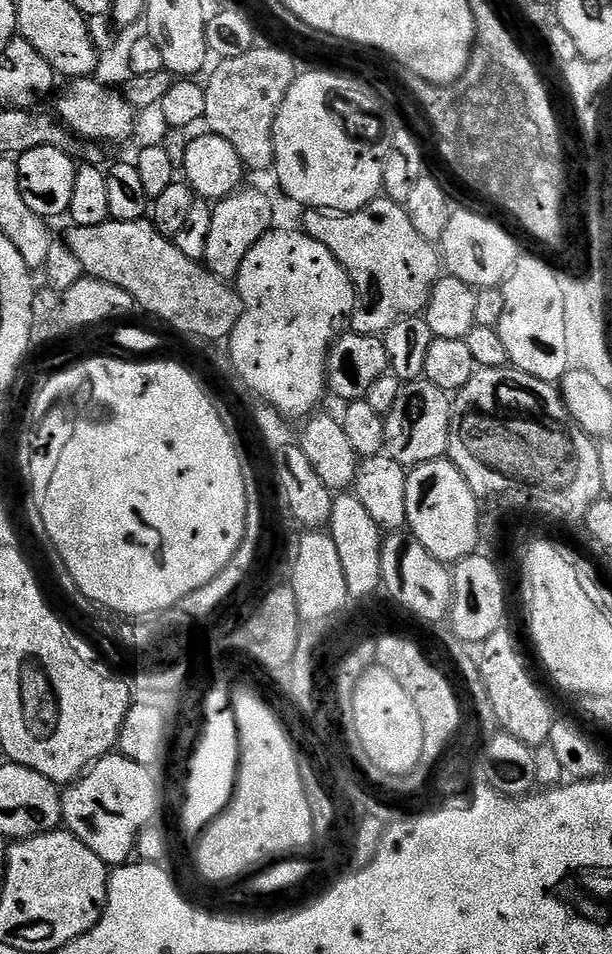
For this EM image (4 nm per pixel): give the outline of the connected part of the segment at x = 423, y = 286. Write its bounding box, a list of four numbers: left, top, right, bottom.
[303,198,442,337]

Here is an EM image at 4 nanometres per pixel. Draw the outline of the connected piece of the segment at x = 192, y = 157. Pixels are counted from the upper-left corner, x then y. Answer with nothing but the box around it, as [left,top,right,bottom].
[150,134,246,238]

